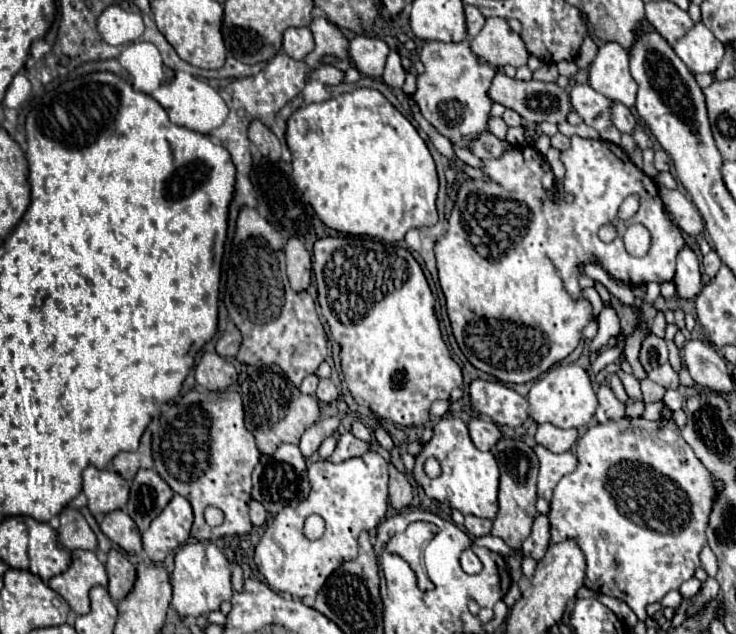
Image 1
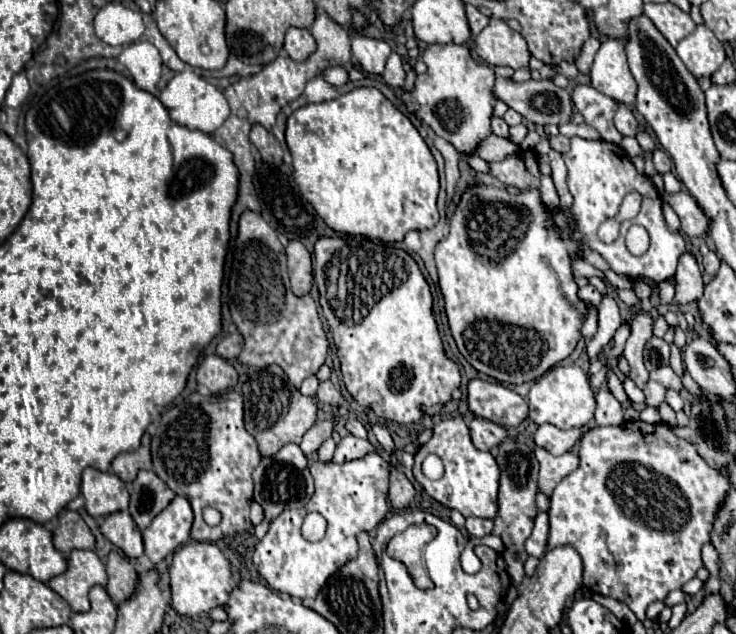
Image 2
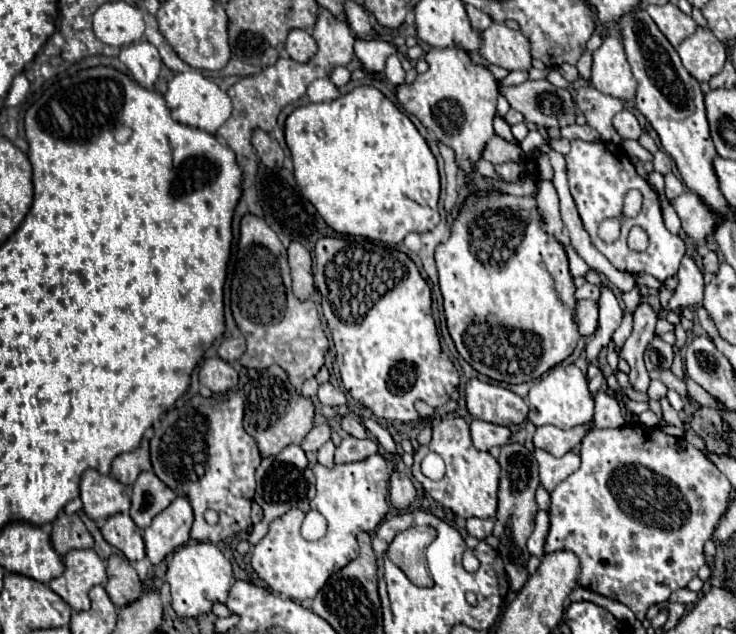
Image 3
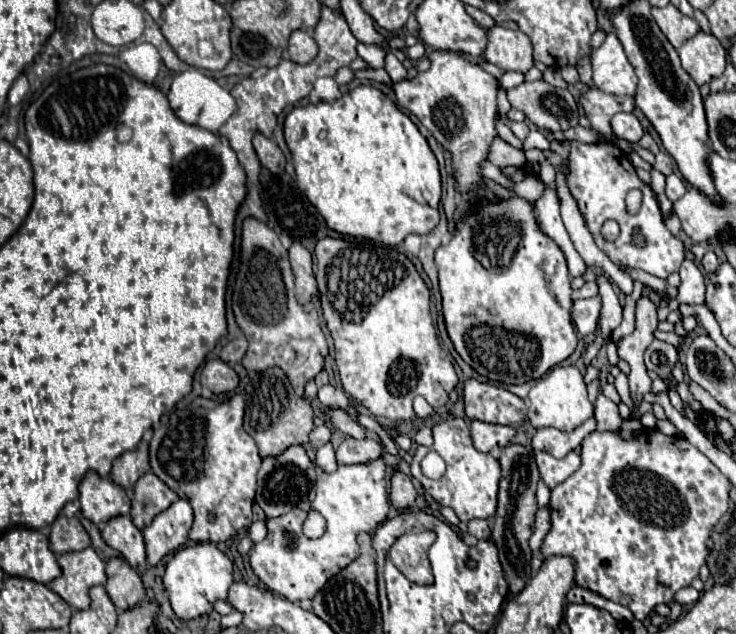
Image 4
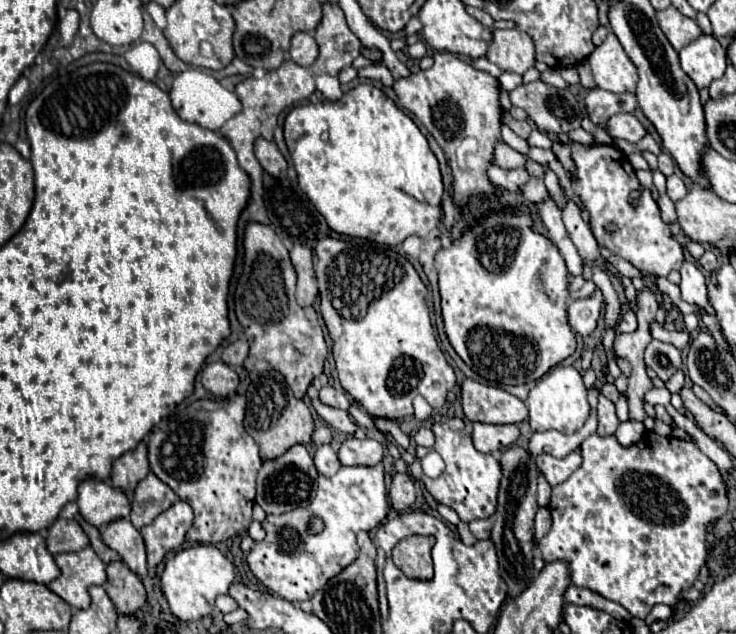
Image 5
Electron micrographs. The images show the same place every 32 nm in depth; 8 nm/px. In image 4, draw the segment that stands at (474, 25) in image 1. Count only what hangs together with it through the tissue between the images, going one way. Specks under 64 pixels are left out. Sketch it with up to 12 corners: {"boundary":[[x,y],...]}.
{"boundary":[[466,6],[466,12],[470,14],[478,26],[490,28],[494,26],[486,12]]}

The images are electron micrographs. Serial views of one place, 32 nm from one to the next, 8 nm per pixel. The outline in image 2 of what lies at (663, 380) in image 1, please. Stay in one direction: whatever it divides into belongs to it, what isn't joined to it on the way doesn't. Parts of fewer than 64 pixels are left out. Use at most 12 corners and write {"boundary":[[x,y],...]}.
{"boundary":[[670,366],[649,372],[649,379],[664,388],[682,390],[680,376]]}

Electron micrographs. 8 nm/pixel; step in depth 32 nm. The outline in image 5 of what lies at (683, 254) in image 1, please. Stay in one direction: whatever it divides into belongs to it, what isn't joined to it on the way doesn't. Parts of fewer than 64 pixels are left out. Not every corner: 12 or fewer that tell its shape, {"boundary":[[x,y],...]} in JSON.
{"boundary":[[686,260],[680,268],[682,300],[712,312],[706,278]]}

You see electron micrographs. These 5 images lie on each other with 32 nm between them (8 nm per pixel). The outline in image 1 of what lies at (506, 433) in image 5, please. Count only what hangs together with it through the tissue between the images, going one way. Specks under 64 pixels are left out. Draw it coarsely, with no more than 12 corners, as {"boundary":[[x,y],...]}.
{"boundary":[[486,418],[468,424],[474,446],[488,452],[500,438],[496,424]]}

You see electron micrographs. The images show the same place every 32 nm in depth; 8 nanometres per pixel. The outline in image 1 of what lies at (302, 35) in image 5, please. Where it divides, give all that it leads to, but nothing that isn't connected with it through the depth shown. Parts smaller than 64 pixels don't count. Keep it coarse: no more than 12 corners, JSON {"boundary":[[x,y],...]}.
{"boundary":[[306,26],[284,32],[282,50],[292,58],[304,58],[314,48]]}

